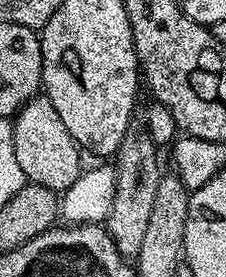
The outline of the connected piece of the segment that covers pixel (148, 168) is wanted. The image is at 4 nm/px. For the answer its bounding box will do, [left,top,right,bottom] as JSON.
[106,132,162,259]

